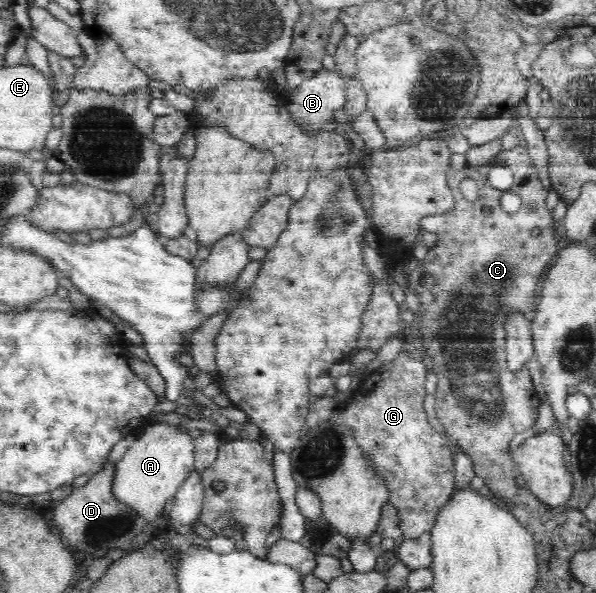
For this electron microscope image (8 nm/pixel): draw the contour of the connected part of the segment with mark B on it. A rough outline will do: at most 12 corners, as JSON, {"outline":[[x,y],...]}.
{"outline":[[322,67],[285,98],[309,134],[346,104],[343,77]]}

